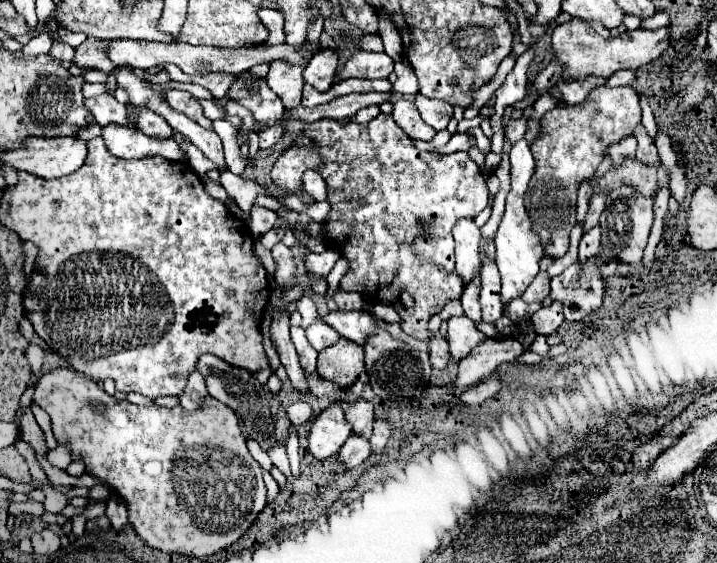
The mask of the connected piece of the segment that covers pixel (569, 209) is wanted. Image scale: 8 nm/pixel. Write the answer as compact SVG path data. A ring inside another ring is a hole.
M599 86L581 104L545 112L541 118L541 134L533 142L533 158L537 166L527 188L529 194L525 194L525 206L533 230L541 236L545 254L559 258L569 250L579 184L593 178L607 148L631 134L641 117L639 97L631 86Z

